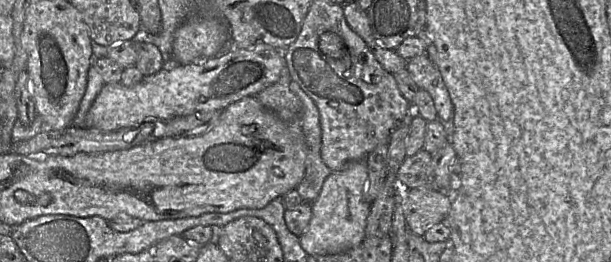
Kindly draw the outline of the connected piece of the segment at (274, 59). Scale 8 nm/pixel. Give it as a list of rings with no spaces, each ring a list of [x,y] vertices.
[[[229,38],[227,48],[215,57],[187,65],[165,65],[159,72],[133,87],[120,83],[105,84],[89,108],[85,127],[114,131],[126,127],[138,127],[145,122],[169,120],[196,112],[221,111],[231,103],[247,96],[256,96],[267,86],[276,83],[286,66],[283,51],[265,43],[256,43],[247,49],[235,48]]]

